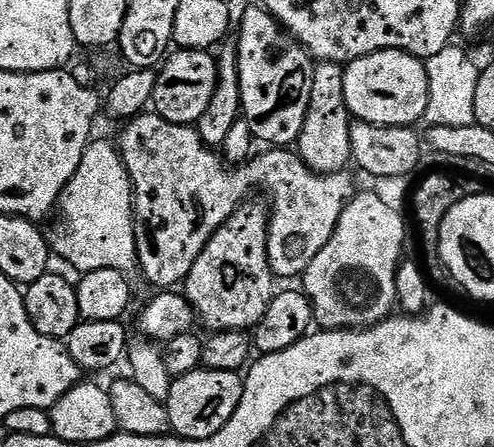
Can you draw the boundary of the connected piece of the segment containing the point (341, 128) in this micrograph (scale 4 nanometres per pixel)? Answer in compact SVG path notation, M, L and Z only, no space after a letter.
M334 61L319 62L312 70L310 107L306 111L306 123L302 123L302 135L298 152L315 173L338 173L349 168L352 161L350 127L354 118L346 107L344 90L344 65Z

